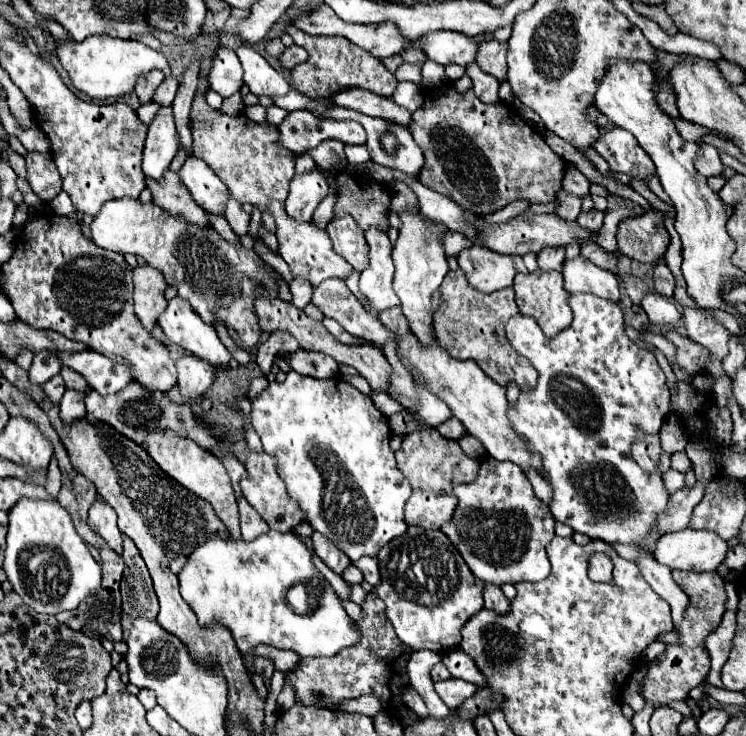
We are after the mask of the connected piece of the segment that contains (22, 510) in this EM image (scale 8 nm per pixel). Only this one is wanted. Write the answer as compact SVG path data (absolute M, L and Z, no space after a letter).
M22 497L10 509L8 547L2 569L22 601L36 613L46 615L76 609L102 583L100 565L78 535L70 513L56 499Z

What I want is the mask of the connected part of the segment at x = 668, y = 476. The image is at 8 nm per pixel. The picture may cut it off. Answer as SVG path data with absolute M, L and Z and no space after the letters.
M668 469L668 471L662 475L662 479L664 479L666 489L670 489L670 493L674 493L674 491L678 491L678 489L684 487L686 475L680 473L680 471L676 471L676 469Z

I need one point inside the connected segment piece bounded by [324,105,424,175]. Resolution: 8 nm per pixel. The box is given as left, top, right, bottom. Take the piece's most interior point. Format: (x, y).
(392, 145)

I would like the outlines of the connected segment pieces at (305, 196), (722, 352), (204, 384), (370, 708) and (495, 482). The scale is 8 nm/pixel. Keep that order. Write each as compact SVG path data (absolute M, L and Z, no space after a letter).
M316 167L304 175L296 175L290 183L286 211L298 221L310 221L320 201L328 195L326 173Z
M686 307L684 309L684 327L692 341L698 341L702 347L710 349L708 369L714 379L720 379L724 373L722 359L728 353L728 329L718 323L710 309L700 307Z
M192 353L180 357L176 361L176 369L178 369L178 389L184 395L186 403L190 399L204 395L212 387L216 375L220 373L218 367L210 365L208 361L202 361L198 355Z
M362 695L358 699L344 699L340 703L340 709L348 711L348 713L362 713L362 715L370 715L376 717L382 711L382 701L376 695Z
M486 457L480 463L478 477L472 483L456 485L454 495L458 497L458 505L450 521L446 521L440 531L456 545L462 553L464 561L470 565L472 573L488 573L486 579L496 585L514 583L516 577L512 573L536 573L536 581L546 579L550 573L550 561L546 557L546 541L550 543L554 537L554 517L544 501L540 501L522 469L512 461L496 461Z

